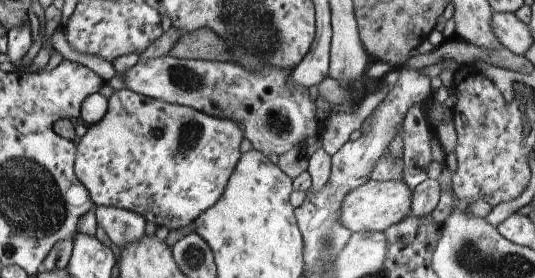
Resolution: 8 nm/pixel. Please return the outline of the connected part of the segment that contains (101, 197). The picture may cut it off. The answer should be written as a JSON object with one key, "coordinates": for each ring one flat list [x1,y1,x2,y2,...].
{"coordinates":[[128,88,121,89,110,95,106,116,98,124,87,126,85,135,79,138,75,172,89,188,90,196,98,207,104,205,128,209,141,214,156,227,186,230,222,198,242,158,240,146,244,138,242,128,231,120,145,97]]}

